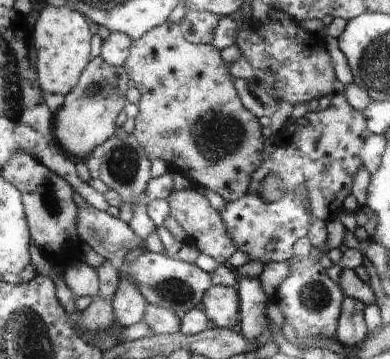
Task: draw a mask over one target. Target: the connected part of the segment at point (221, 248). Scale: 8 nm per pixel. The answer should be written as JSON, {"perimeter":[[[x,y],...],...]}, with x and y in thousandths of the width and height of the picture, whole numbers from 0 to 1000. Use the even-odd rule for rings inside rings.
{"perimeter":[[[485,524],[464,529],[464,535],[444,535],[444,546],[433,552],[433,568],[438,568],[438,602],[459,618],[459,630],[479,652],[479,674],[490,674],[515,708],[546,719],[551,730],[562,730],[562,735],[582,730],[582,719],[603,702],[608,680],[587,657],[587,646],[572,624],[572,607],[562,607],[567,596],[556,596],[515,540],[505,540],[500,529],[485,529]]]}

